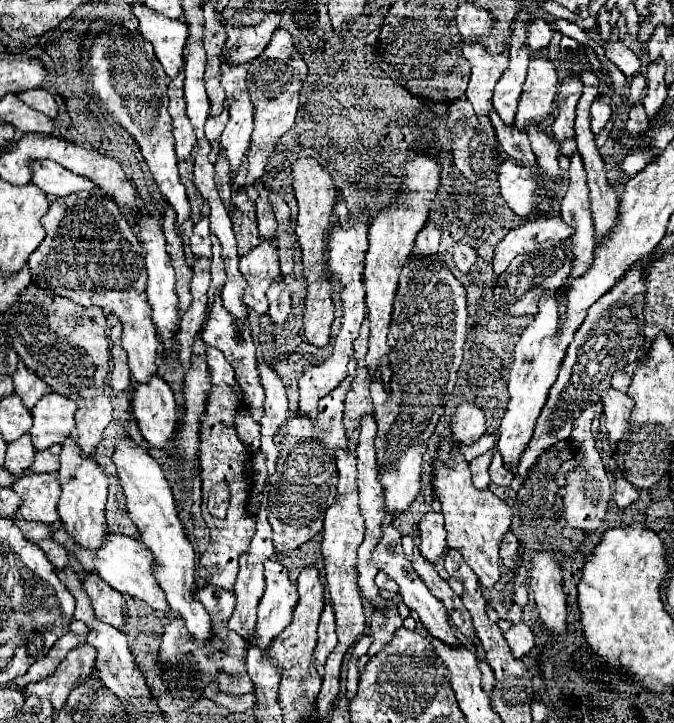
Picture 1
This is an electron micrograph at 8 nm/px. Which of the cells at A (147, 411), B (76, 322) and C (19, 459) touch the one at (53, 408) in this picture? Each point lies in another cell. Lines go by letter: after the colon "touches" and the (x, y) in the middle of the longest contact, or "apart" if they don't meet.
A: apart
B: touches (76, 406)
C: touches (31, 442)

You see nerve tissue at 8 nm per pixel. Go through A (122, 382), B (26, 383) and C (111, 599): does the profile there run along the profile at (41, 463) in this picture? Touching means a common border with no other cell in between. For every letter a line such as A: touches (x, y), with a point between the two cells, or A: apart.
A: apart
B: apart
C: apart

